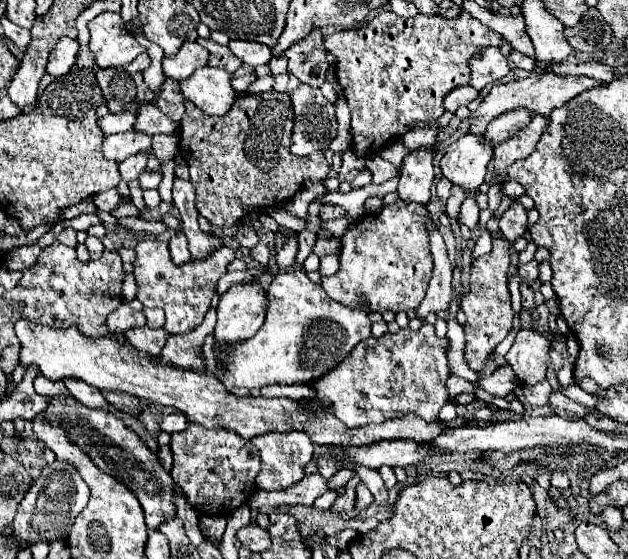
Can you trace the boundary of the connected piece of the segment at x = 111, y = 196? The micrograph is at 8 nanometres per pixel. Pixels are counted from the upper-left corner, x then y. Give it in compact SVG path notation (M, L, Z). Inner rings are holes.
M116 189L100 191L98 195L94 195L94 197L92 197L92 201L94 201L96 209L106 211L106 213L110 213L114 207L118 207L118 205L122 203L122 201L120 201L120 197L118 197L118 191L116 191Z

